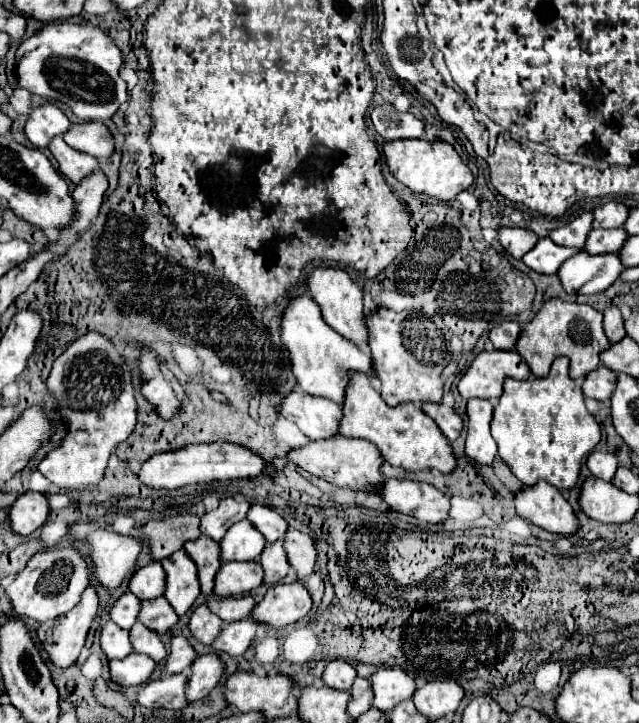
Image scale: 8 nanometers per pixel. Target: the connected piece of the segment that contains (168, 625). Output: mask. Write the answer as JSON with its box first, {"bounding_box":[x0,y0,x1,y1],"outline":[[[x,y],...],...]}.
{"bounding_box":[138,597,180,635],"outline":[[[158,597],[154,601],[142,601],[142,609],[138,617],[146,627],[158,631],[160,635],[168,633],[180,619],[176,611],[172,611],[172,605],[168,603],[168,599],[164,597]]]}

